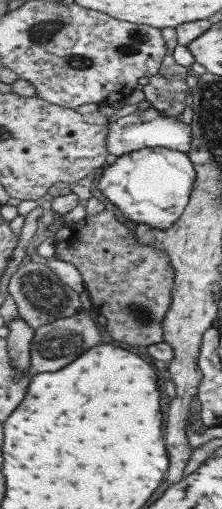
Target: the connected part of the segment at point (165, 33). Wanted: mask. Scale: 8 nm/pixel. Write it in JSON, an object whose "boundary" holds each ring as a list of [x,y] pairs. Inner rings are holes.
{"boundary":[[[161,28],[160,32],[166,52],[158,71],[148,77],[149,82],[141,90],[150,107],[166,116],[181,116],[185,105],[189,103],[188,88],[184,83],[189,70],[176,64],[172,58],[172,50],[177,45],[174,28]]]}

